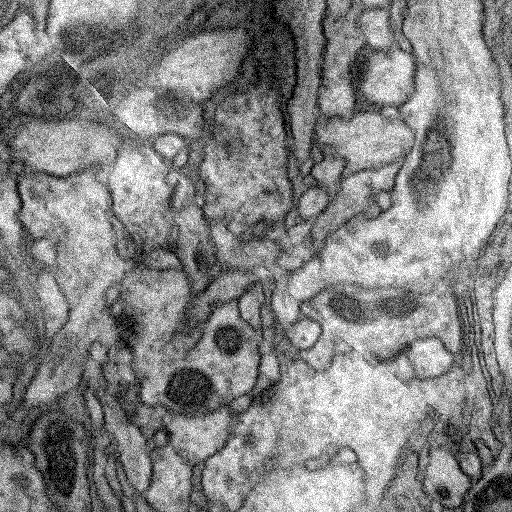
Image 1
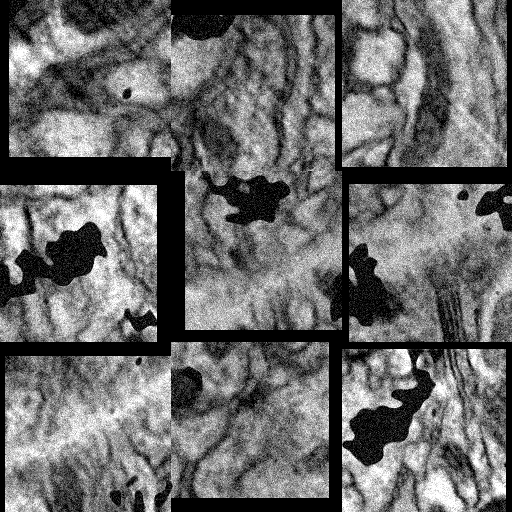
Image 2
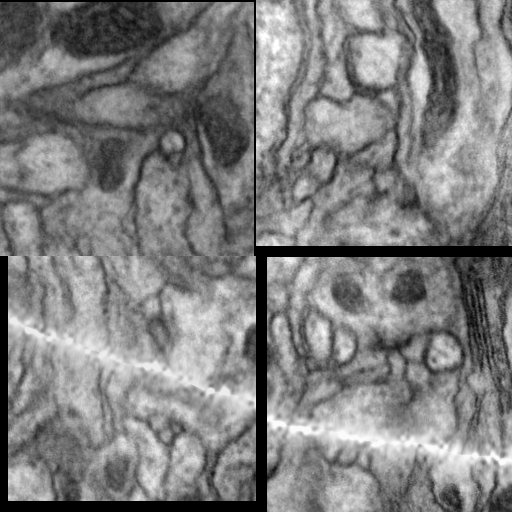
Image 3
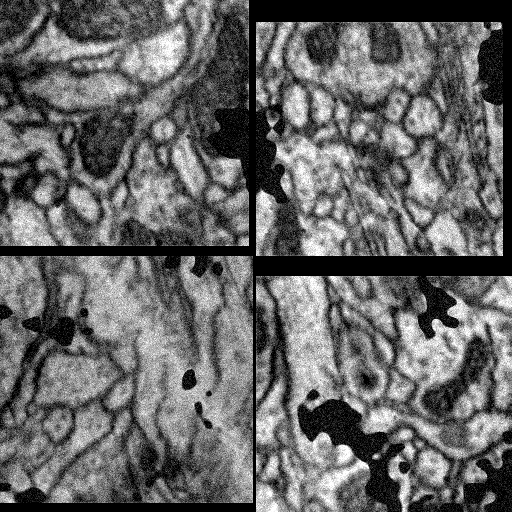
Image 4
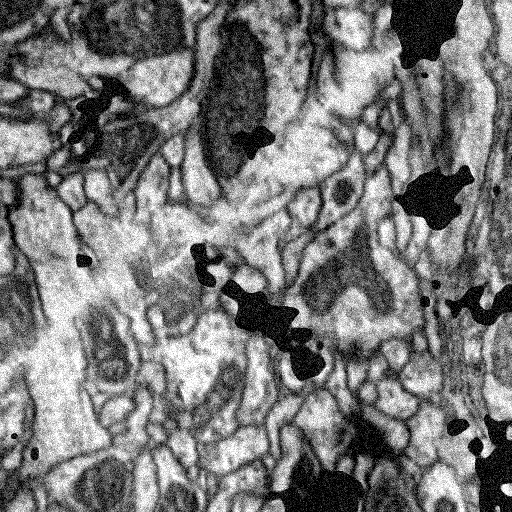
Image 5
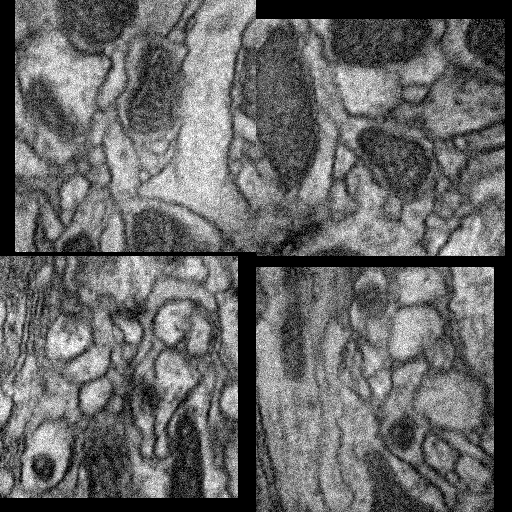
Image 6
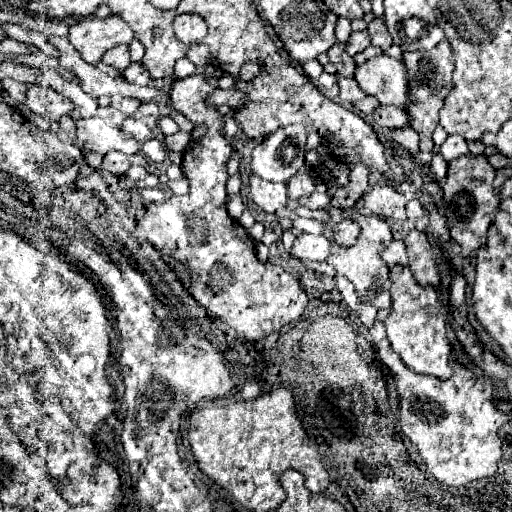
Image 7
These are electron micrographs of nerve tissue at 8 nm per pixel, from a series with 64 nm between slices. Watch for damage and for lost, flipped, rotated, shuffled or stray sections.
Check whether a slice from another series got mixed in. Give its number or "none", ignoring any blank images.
7

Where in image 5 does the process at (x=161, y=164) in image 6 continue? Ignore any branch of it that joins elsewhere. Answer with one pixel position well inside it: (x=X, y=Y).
(x=118, y=408)

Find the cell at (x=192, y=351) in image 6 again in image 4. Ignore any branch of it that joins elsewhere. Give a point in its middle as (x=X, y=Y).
(x=295, y=104)

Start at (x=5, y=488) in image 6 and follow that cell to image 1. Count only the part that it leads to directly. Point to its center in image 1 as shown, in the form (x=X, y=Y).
(x=469, y=464)

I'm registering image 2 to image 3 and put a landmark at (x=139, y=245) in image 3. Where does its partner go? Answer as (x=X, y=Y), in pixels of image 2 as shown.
(x=127, y=250)

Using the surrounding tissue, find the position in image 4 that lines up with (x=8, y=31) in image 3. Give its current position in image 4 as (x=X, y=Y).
(x=0, y=17)

